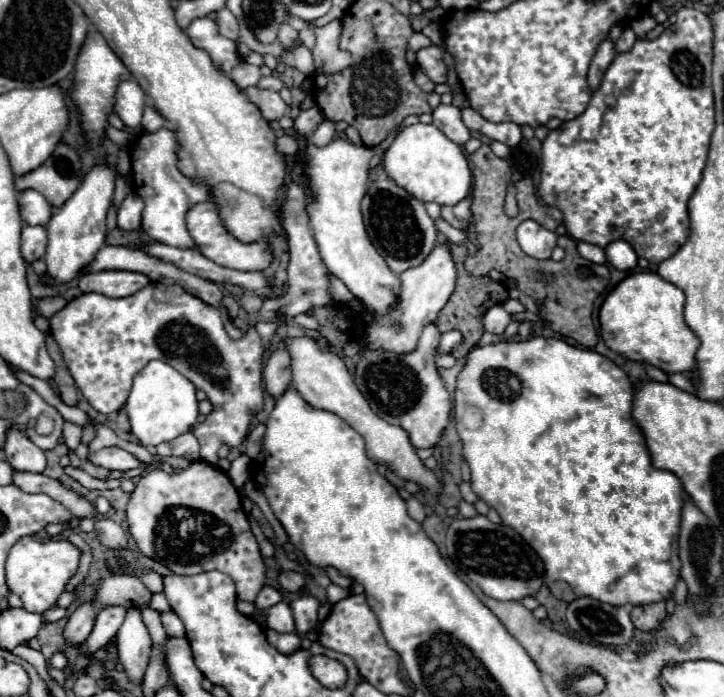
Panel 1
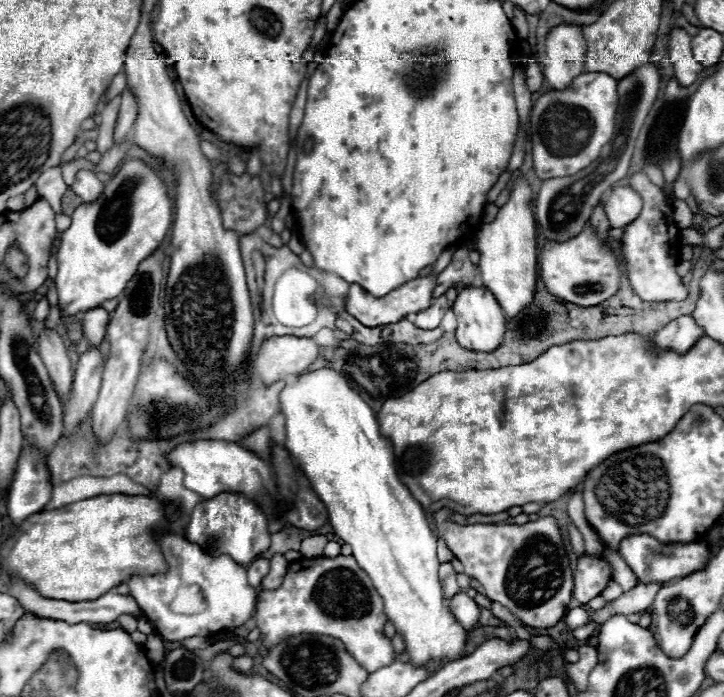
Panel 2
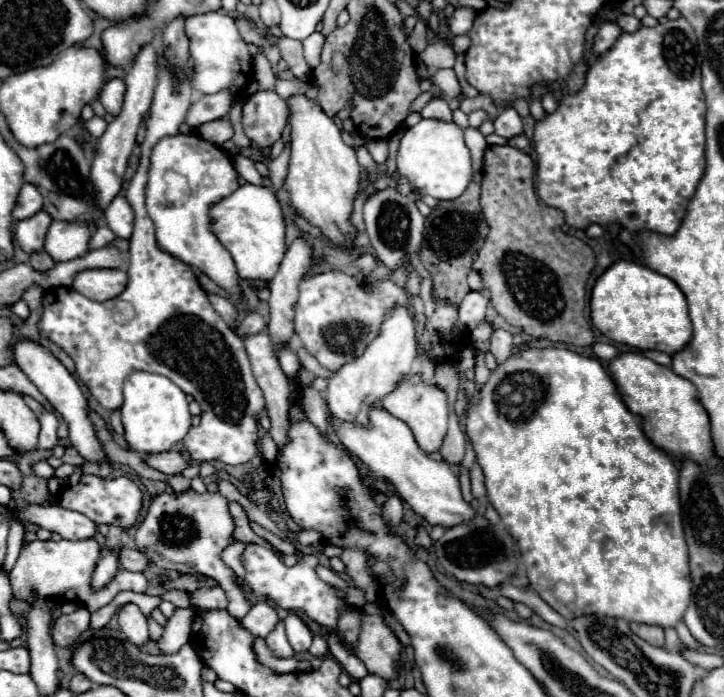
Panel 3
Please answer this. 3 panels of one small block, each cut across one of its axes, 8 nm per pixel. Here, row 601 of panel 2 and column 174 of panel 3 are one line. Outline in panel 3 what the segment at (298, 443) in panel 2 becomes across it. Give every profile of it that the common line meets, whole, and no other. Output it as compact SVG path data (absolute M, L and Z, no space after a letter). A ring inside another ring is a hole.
M136 370L126 376L124 404L120 412L122 412L124 436L128 446L132 450L146 452L146 454L172 450L176 442L180 442L192 426L192 414L188 410L186 394L170 378L152 372Z

